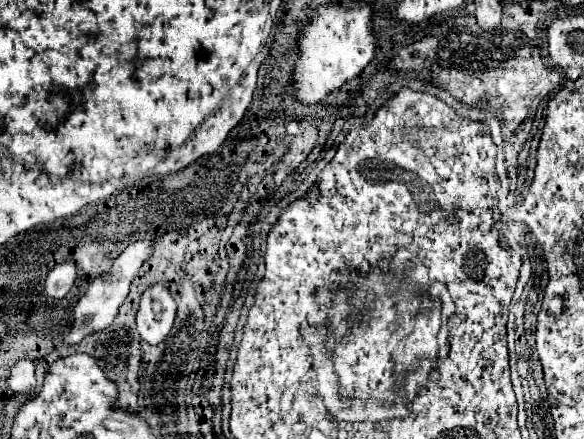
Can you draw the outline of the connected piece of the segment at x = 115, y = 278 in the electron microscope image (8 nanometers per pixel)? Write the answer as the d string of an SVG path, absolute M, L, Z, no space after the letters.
M138 240L138 242L130 244L130 246L114 260L112 270L106 272L106 274L102 274L102 276L98 276L98 278L90 284L88 292L78 300L78 304L76 304L76 308L74 308L74 326L72 326L70 334L64 336L64 344L78 344L78 342L82 342L86 336L96 334L96 332L108 328L108 326L114 322L120 304L122 304L124 298L128 296L128 288L130 288L132 278L136 276L136 272L138 272L138 268L142 266L144 258L148 258L148 254L152 254L152 244L154 244L152 240Z

